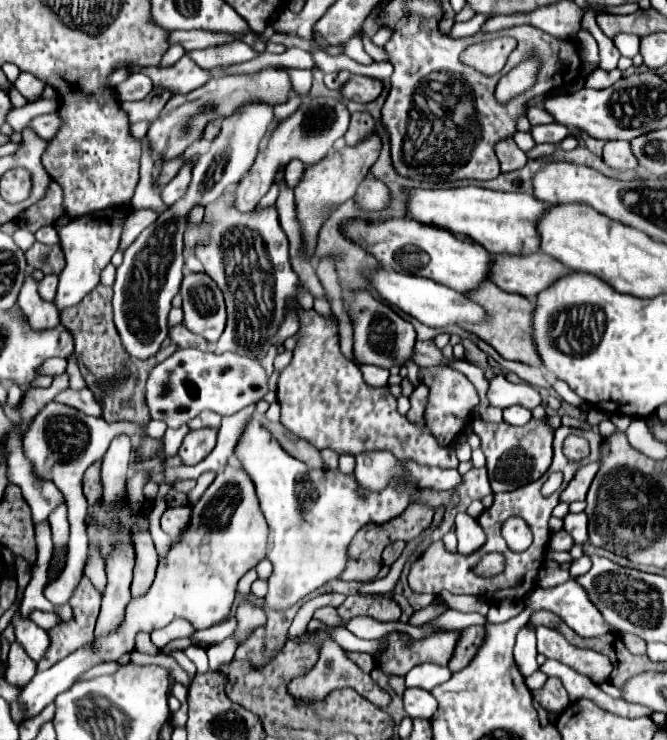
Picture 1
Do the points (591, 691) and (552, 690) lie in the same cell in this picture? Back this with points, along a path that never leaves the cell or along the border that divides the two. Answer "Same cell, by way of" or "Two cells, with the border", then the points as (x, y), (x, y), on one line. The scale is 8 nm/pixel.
Two cells, with the border (549, 677), (556, 677), (562, 681), (562, 684), (564, 685), (566, 692), (568, 693), (568, 698), (570, 699), (571, 703)

